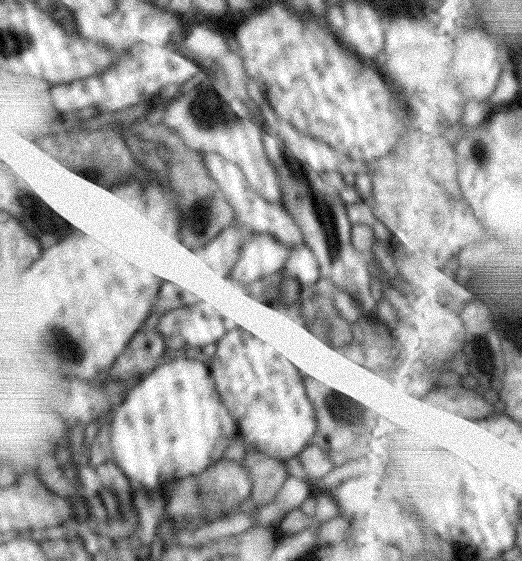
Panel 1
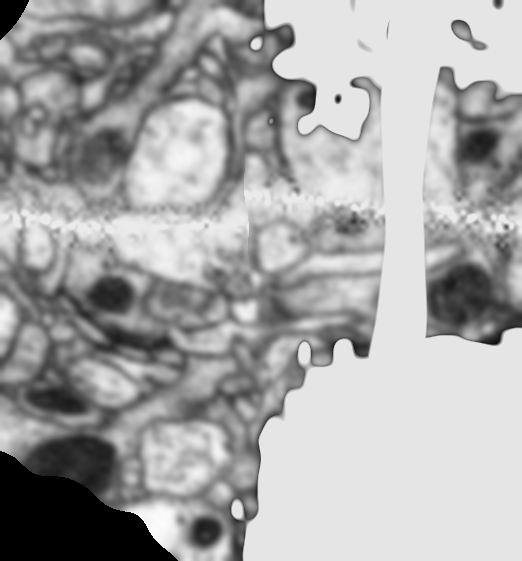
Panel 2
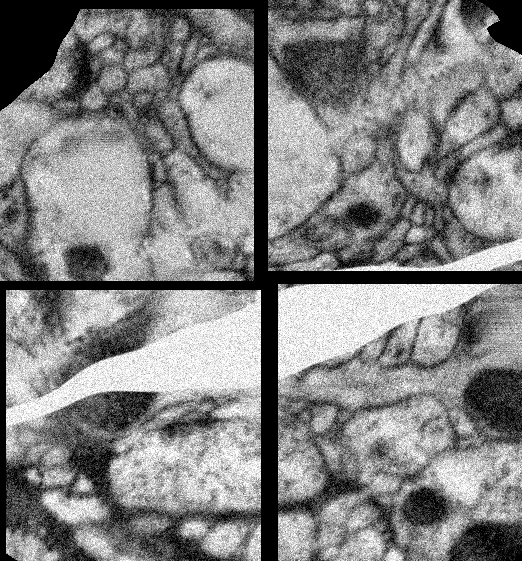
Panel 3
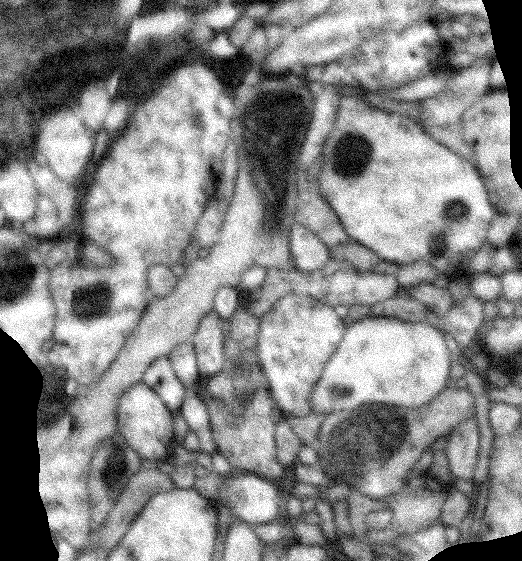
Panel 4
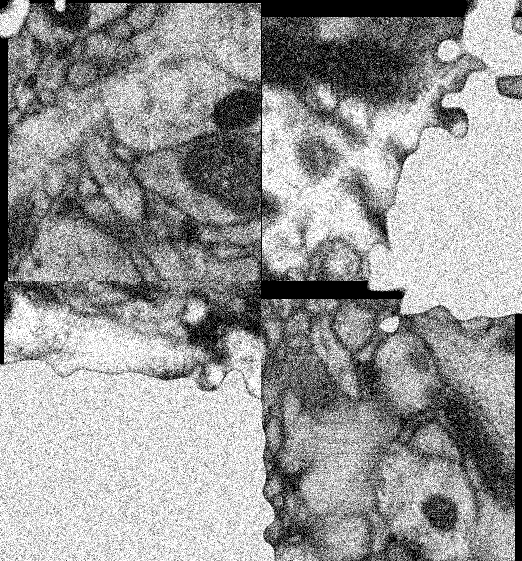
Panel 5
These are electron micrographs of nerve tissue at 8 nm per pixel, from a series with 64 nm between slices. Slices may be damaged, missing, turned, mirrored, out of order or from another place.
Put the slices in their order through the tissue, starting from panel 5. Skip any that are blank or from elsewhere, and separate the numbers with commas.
5, 4, 3, 2, 1

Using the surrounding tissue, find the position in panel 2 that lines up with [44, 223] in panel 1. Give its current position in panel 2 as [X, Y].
[476, 140]

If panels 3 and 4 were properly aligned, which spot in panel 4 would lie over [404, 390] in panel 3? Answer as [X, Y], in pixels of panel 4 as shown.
[122, 357]

